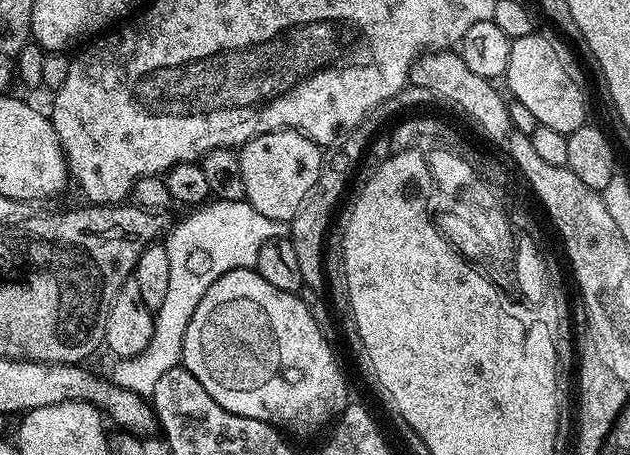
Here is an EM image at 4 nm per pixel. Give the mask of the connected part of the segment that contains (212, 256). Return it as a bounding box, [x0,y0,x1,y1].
[111,199,286,396]

